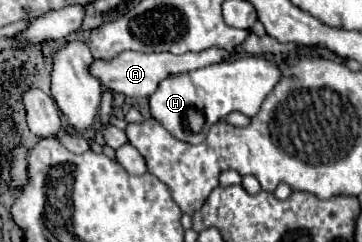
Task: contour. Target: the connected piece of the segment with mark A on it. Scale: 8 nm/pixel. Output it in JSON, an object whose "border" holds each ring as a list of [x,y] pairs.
{"border":[[[206,49],[200,53],[182,53],[182,55],[124,51],[122,55],[116,55],[114,59],[94,59],[94,63],[90,63],[90,75],[94,75],[104,85],[104,89],[112,93],[122,93],[126,97],[150,97],[162,79],[218,63],[226,57],[230,57],[230,53],[222,49]]]}

